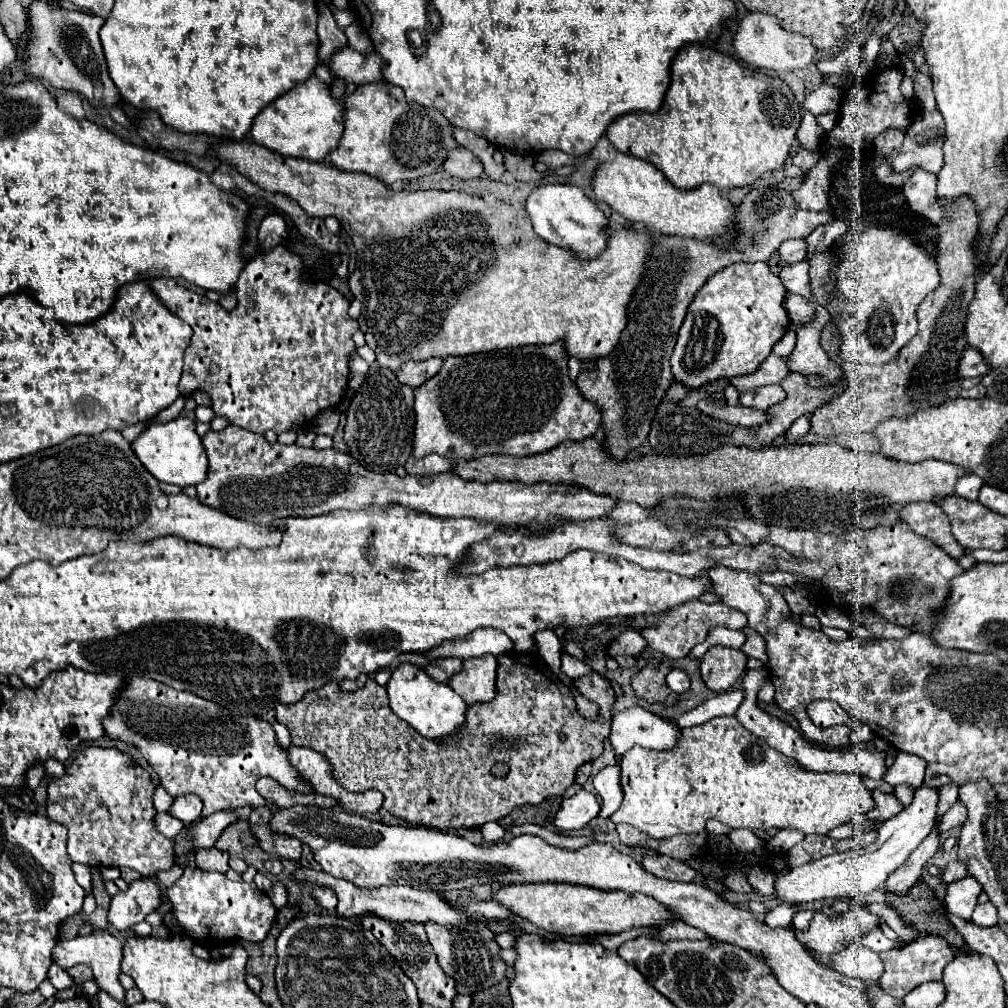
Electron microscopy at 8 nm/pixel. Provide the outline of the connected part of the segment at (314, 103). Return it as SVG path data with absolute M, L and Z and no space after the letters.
M311 76L303 84L273 100L257 114L251 128L251 138L277 154L323 162L327 154L339 144L339 138L343 134L343 116L345 102L333 98L331 88L319 78Z

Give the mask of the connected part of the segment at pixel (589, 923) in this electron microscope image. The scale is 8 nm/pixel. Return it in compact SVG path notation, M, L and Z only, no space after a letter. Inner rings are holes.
M509 884L493 894L493 900L509 908L513 916L521 916L547 932L561 936L587 936L587 934L619 934L631 928L661 928L673 924L673 912L665 904L641 892L627 894L621 890L597 890L581 884Z

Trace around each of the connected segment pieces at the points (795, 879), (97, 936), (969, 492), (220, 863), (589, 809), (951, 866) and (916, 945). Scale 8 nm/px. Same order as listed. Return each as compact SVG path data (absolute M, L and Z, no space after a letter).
M927 784L919 786L915 790L913 802L903 808L897 816L889 818L885 824L879 826L877 840L867 848L855 848L841 854L831 854L821 860L813 860L805 866L785 870L781 874L775 874L775 892L773 896L779 902L815 902L815 900L833 900L833 898L853 898L867 894L871 890L881 888L885 882L885 876L899 868L901 862L907 860L907 856L929 836L929 832L935 826L937 818L937 802L939 802L939 790L929 788Z
M93 932L91 936L77 936L73 940L61 940L57 948L53 950L53 962L63 969L69 969L77 964L91 964L95 980L101 988L105 988L111 996L117 996L117 1000L123 1000L125 988L119 984L119 972L121 972L121 958L123 958L123 944L109 932Z
M969 474L969 476L963 476L961 482L957 482L955 494L961 496L961 498L967 498L967 500L977 500L981 486L983 486L983 480L975 474Z
M201 848L195 854L197 866L201 870L217 870L217 872L227 872L229 870L229 856L217 848Z
M579 790L575 796L563 800L561 810L555 816L555 826L563 830L579 830L599 814L601 806L595 794Z
M957 858L957 860L953 860L953 862L947 864L947 868L941 874L941 880L961 880L965 876L969 876L967 864L965 864L965 860Z
M919 936L917 940L909 942L903 948L893 948L887 952L881 952L881 960L885 964L885 972L881 974L881 988L895 996L895 998L905 998L913 988L917 988L923 982L931 980L941 980L941 974L945 966L955 958L953 948L941 938L941 936Z

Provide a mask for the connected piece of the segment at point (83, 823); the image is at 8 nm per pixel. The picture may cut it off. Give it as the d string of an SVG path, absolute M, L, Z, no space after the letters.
M87 746L73 758L73 762L65 768L65 774L61 778L55 778L49 782L47 816L67 826L69 830L67 852L73 862L81 862L95 868L125 866L139 872L141 876L155 880L157 870L167 870L175 864L175 856L173 856L173 842L167 840L163 834L159 834L153 826L153 816L157 814L151 804L153 790L155 790L155 784L151 782L149 774L143 768L135 766L133 760L127 758L123 752L119 752L117 748Z

